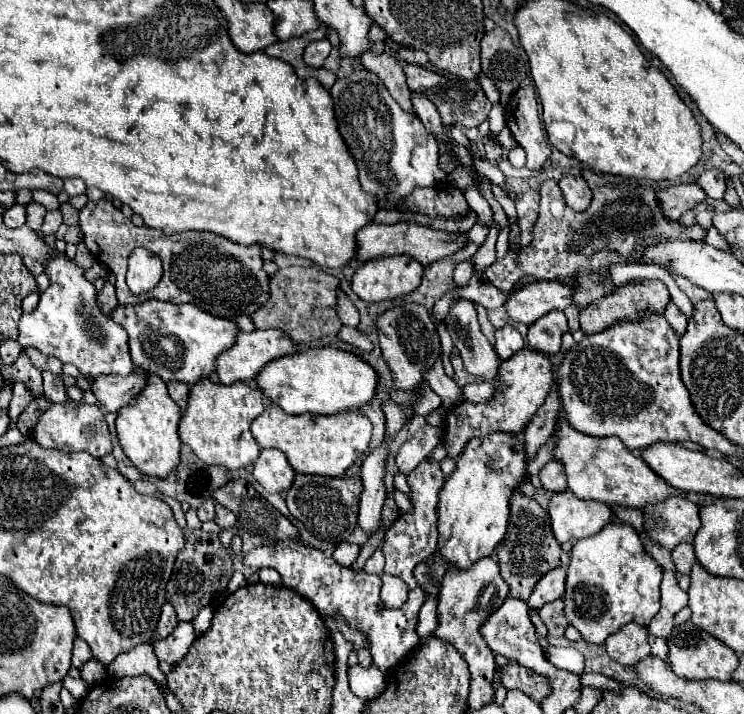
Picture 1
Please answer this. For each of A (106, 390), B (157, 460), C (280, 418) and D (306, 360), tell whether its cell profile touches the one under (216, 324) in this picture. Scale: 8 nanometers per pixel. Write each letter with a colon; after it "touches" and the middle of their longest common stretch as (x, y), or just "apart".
A: touches (142, 368)
B: touches (158, 376)
C: apart
D: apart

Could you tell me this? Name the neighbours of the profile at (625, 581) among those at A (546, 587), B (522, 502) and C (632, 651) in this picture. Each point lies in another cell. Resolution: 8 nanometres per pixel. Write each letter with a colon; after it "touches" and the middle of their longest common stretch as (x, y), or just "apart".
A: touches (564, 584)
B: touches (569, 561)
C: touches (622, 626)

